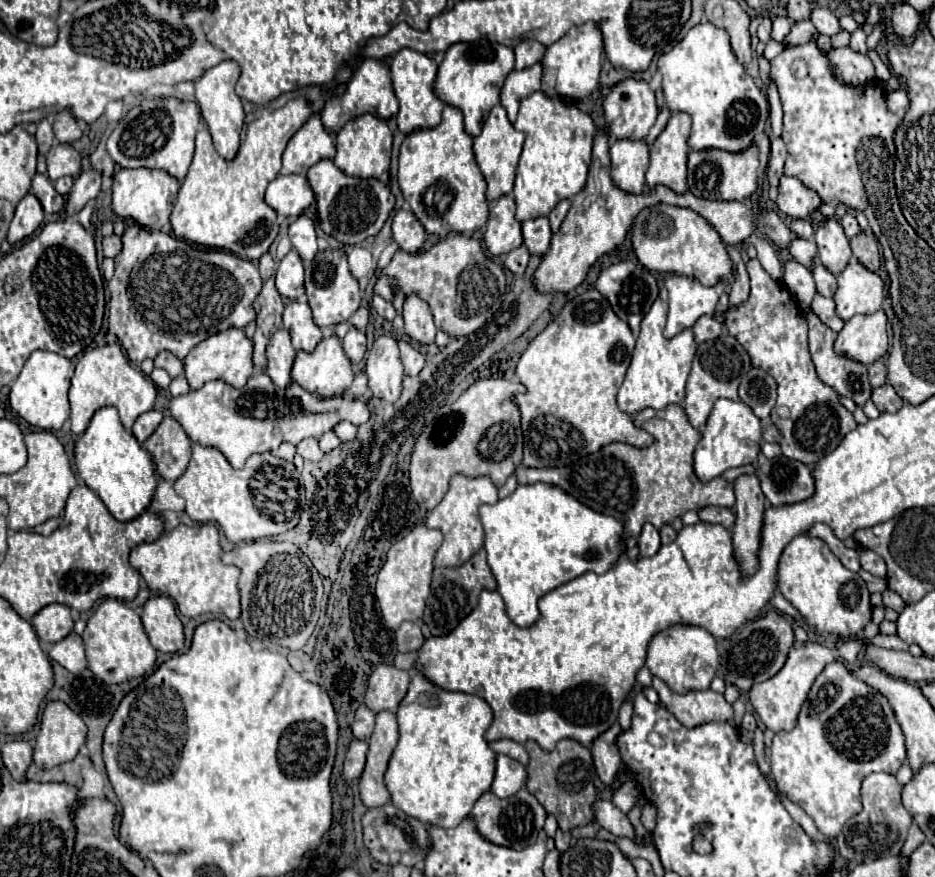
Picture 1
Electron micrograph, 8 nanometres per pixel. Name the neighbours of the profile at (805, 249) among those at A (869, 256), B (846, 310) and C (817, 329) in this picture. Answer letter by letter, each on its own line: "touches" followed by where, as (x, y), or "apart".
A: apart
B: apart
C: apart

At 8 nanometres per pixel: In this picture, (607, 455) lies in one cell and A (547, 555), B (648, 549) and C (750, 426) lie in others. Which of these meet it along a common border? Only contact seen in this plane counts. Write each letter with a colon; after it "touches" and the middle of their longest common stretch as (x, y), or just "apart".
A: touches (580, 501)
B: touches (650, 523)
C: touches (693, 463)

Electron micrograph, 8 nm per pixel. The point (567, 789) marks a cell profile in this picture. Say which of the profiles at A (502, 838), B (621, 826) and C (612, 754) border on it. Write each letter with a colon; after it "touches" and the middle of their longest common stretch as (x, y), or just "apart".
A: touches (536, 799)
B: touches (592, 809)
C: touches (593, 761)

